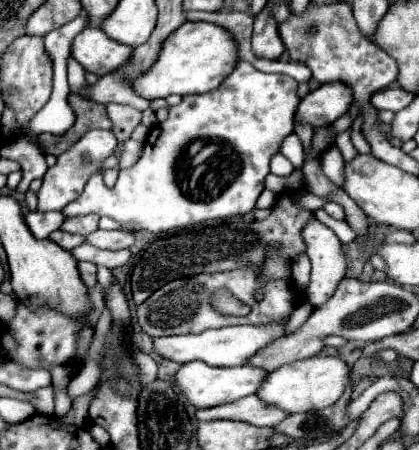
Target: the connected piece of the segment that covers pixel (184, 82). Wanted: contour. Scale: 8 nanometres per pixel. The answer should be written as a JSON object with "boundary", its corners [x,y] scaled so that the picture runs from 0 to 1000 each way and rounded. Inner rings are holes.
{"boundary":[[[439,49],[396,84],[382,129],[358,151],[358,160],[320,178],[320,196],[348,222],[396,218],[406,209],[449,213],[506,204],[535,182],[539,164],[558,156],[568,133],[573,129],[563,116],[563,89],[530,58],[496,49]],[[544,111],[554,111],[554,151],[544,151]]]}

